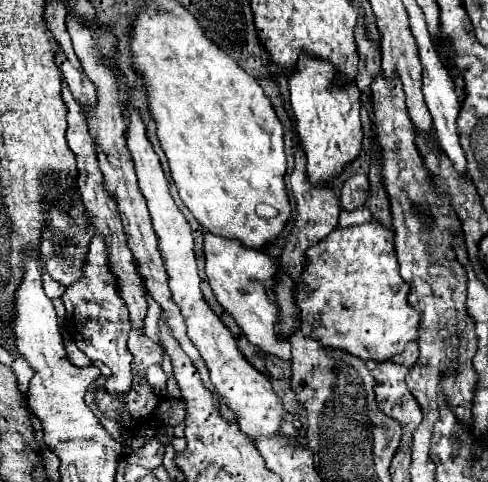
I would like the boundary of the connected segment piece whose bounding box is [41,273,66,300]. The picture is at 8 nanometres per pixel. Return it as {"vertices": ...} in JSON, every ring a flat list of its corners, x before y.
{"vertices":[[45,273,41,277,44,292,51,300,54,298,61,298,66,288,61,286,59,282,52,280,49,274]]}

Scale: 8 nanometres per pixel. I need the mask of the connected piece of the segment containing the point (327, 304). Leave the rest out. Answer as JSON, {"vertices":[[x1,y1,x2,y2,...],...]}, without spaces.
{"vertices":[[378,220,360,224,360,226,350,226,350,228,336,228,336,230,334,230,332,234,328,234,318,246,314,246,312,250,308,250,306,256,308,256,308,266,306,266,304,274,302,274,302,280,312,288,312,294,300,292,300,300,298,300,300,310,302,310,302,314,304,314,304,318,302,318,302,330,304,330,306,334,312,334,314,338,318,338,318,342,322,342,322,344,328,346,328,348,340,348,340,350,346,350,346,352,350,352,350,354,362,358,364,362,368,362,368,360,386,362,386,360,390,360,392,356,402,354,402,350,406,348,406,344,418,338,418,322,420,322,420,314,418,314,412,306,408,306,410,285,406,284,406,282,400,278,400,274,398,274,398,262,396,262,396,250,394,250,394,234,392,234,392,230,384,228]]}

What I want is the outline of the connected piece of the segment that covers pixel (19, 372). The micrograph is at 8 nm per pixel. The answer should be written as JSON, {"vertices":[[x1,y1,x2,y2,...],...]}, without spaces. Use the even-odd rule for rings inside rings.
{"vertices":[[16,358,14,364,12,364,12,370,18,378,18,390,22,394,26,394,28,392,28,382,30,382,30,376,32,376,32,368,26,362,22,362,22,358]]}

